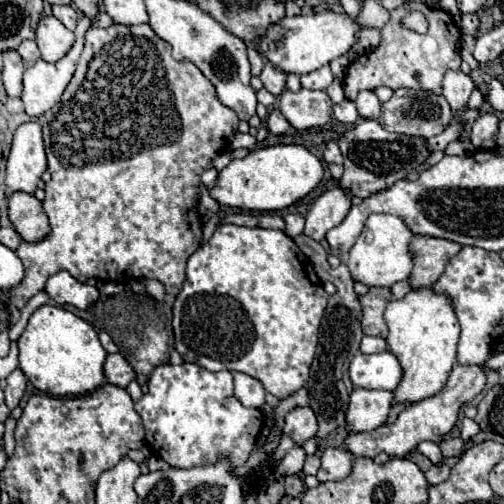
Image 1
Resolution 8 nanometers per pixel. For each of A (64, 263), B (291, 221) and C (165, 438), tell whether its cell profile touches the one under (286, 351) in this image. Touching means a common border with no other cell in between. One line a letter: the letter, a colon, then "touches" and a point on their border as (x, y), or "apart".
A: touches (185, 268)
B: touches (288, 235)
C: touches (206, 367)

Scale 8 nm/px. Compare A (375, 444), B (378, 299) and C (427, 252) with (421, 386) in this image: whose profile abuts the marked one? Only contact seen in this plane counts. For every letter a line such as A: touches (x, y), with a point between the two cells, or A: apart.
A: touches (440, 390)
B: touches (384, 318)
C: touches (422, 287)

